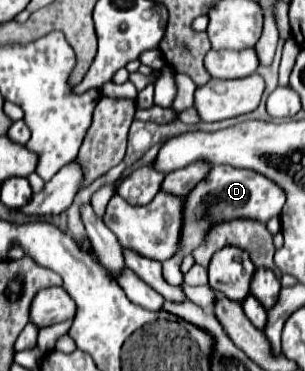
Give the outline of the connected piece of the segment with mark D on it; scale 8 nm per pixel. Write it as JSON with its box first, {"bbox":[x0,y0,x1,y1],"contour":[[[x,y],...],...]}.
{"bbox":[162,166,286,286],"contour":[[[214,166],[210,170],[210,176],[202,180],[194,188],[194,192],[188,194],[186,208],[184,208],[184,228],[182,228],[182,248],[174,258],[168,262],[162,262],[162,278],[172,284],[180,286],[182,284],[182,256],[190,254],[202,236],[206,236],[206,228],[214,224],[214,220],[230,220],[230,216],[254,216],[256,220],[268,222],[272,216],[278,216],[282,210],[282,204],[286,202],[286,192],[272,182],[270,178],[254,172],[254,170],[240,170],[234,166]]]}

